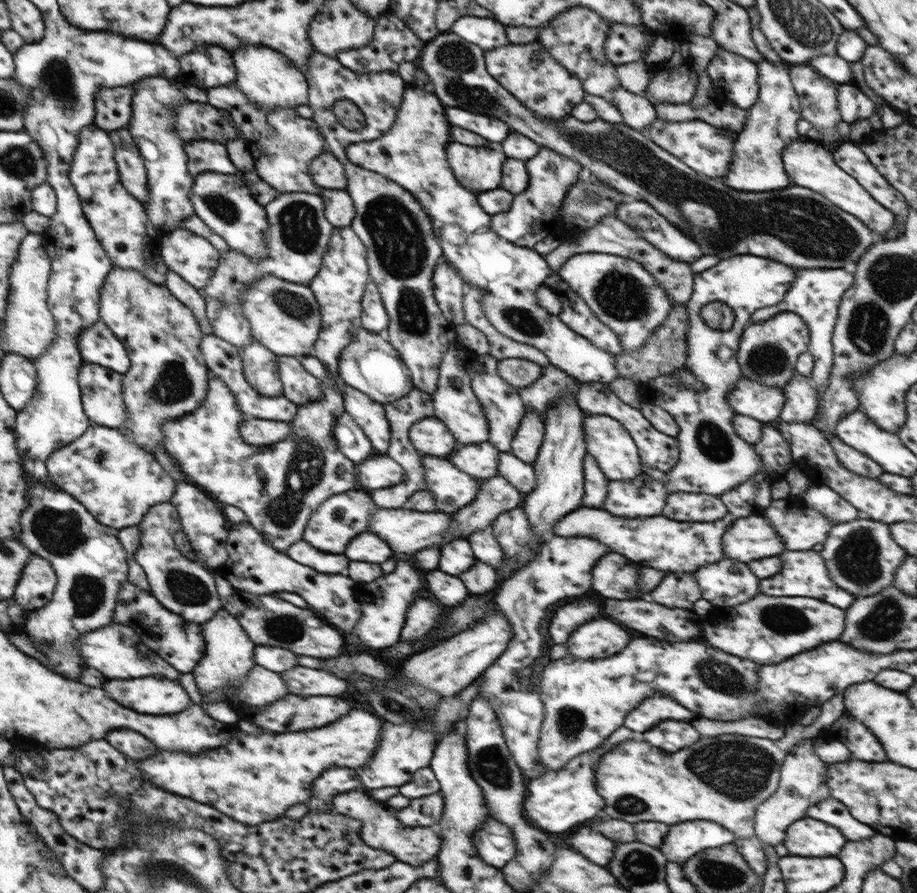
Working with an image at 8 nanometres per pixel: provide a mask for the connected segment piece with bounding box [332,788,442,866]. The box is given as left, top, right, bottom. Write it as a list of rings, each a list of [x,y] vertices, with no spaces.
[[[362,788],[337,794],[332,802],[334,812],[362,821],[361,839],[368,846],[381,848],[384,852],[388,851],[394,854],[400,862],[420,866],[427,860],[436,858],[441,849],[442,839],[437,828],[408,828],[408,826],[402,826],[395,815],[397,810],[390,807],[387,801],[369,799],[369,796]]]

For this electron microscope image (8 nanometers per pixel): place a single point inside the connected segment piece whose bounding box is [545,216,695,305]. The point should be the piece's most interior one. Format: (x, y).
(610, 236)

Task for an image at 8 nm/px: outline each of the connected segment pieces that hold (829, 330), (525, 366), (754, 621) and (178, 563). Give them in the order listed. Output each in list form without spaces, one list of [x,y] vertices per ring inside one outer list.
[[[793,268],[793,271],[795,274],[794,280],[783,299],[775,305],[755,310],[751,314],[751,322],[764,322],[778,313],[794,313],[806,323],[810,331],[808,353],[813,356],[810,381],[816,384],[818,397],[820,397],[829,385],[829,376],[833,367],[833,346],[831,340],[835,322],[838,318],[839,302],[842,295],[848,290],[848,287],[852,286],[854,277],[853,273],[841,268]]]
[[[505,358],[499,360],[497,372],[512,386],[518,389],[530,386],[540,376],[541,368],[539,364],[524,358]]]
[[[758,594],[750,602],[724,610],[714,622],[704,624],[704,640],[708,644],[758,665],[778,664],[792,656],[812,650],[824,642],[840,638],[844,632],[844,610],[817,598],[768,598]]]
[[[171,502],[151,506],[151,510],[138,526],[141,528],[141,544],[134,555],[134,562],[146,571],[151,593],[168,611],[178,614],[187,622],[203,626],[211,621],[223,609],[222,601],[216,591],[212,572],[198,562],[184,557],[176,548],[174,534],[177,530],[182,530],[178,508]]]

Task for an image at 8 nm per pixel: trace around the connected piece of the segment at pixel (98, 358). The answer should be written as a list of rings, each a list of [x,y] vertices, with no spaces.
[[[100,320],[79,332],[78,350],[83,354],[84,362],[96,363],[124,374],[131,365],[123,344]]]

